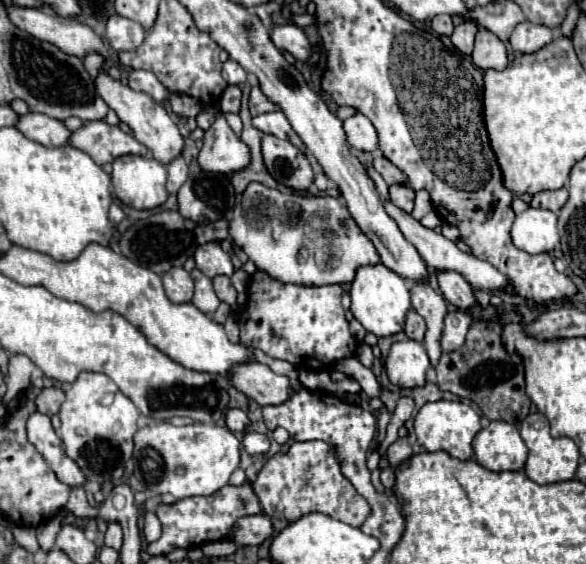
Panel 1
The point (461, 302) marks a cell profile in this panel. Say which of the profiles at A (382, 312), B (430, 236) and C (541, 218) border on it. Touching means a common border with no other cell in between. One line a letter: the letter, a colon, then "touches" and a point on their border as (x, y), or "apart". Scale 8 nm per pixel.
A: apart
B: touches (456, 272)
C: apart

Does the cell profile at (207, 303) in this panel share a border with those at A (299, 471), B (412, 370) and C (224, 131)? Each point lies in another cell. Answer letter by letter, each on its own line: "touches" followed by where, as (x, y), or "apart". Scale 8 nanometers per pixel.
A: apart
B: apart
C: apart

